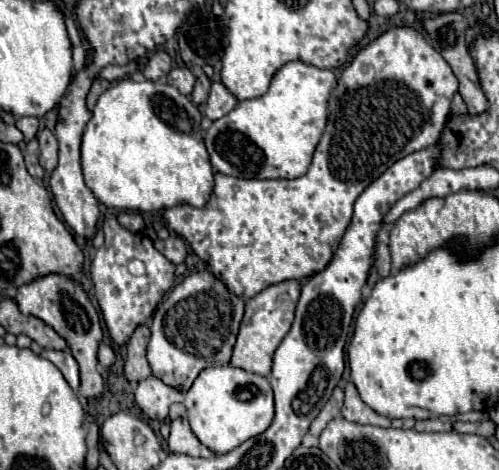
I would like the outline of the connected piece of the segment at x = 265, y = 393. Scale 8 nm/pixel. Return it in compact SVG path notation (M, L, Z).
M234 366L204 368L184 394L188 422L198 440L216 454L226 454L244 440L262 434L274 418L274 396L264 376Z

